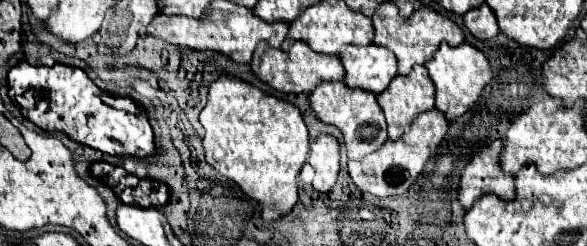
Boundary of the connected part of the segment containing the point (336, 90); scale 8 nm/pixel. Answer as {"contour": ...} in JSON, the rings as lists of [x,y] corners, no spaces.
{"contour":[[[323,82],[313,92],[309,92],[309,104],[321,122],[337,126],[341,130],[349,160],[361,160],[363,156],[379,150],[387,140],[383,110],[377,104],[375,94],[367,90],[347,88],[343,82]]]}

